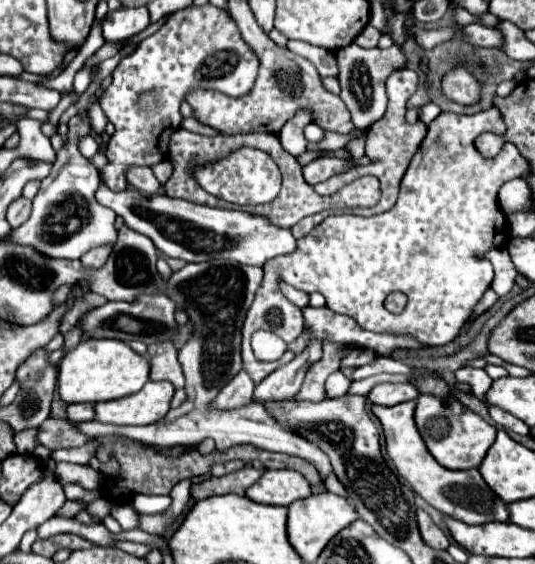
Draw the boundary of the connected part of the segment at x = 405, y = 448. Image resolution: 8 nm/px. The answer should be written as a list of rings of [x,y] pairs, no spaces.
[[[406,401],[398,403],[394,407],[378,407],[374,405],[372,411],[380,419],[384,437],[386,437],[386,449],[390,455],[390,461],[394,463],[396,471],[410,481],[412,489],[424,497],[432,507],[442,511],[444,515],[464,521],[468,525],[484,525],[490,521],[510,521],[510,513],[506,509],[506,503],[486,485],[478,469],[468,469],[468,471],[452,471],[442,467],[426,449],[426,443],[422,435],[416,429],[414,421],[414,407],[416,401]]]

